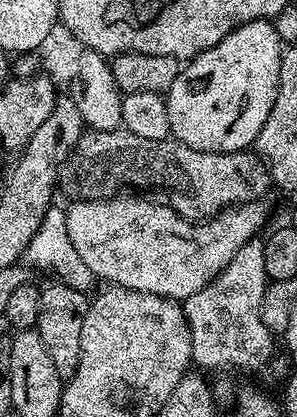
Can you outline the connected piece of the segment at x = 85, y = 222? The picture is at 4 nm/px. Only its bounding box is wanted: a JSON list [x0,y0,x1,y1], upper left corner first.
[64,195,265,303]

